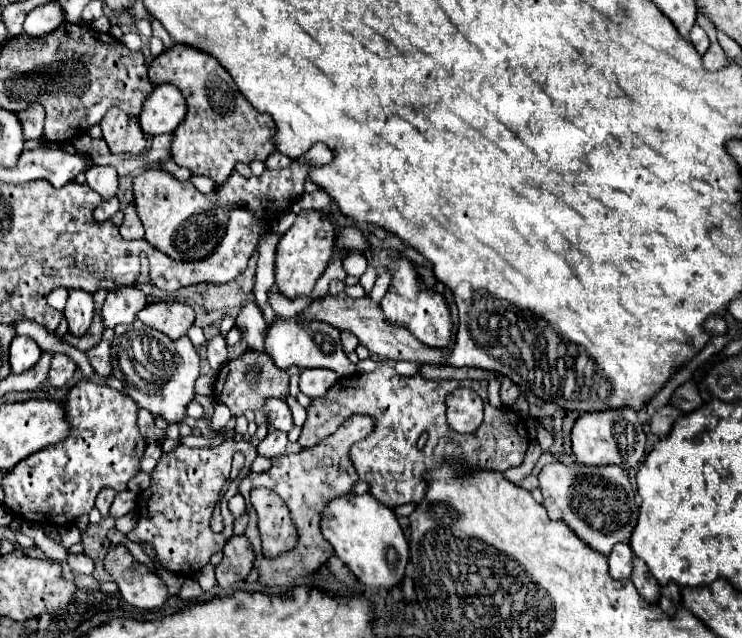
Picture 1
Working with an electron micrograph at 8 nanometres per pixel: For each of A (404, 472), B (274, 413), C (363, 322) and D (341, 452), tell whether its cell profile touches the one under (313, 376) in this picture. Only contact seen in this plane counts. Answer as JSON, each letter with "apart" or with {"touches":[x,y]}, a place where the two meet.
{"A":{"touches":[327,390]},"B":"apart","C":"apart","D":"apart"}

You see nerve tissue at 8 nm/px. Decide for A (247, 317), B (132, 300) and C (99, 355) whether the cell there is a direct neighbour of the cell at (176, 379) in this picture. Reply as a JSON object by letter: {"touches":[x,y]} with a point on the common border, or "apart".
{"A":"apart","B":{"touches":[122,323]},"C":{"touches":[110,359]}}

